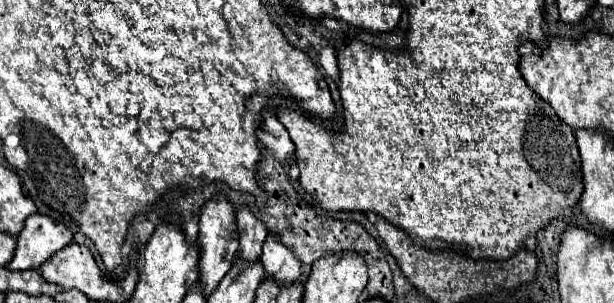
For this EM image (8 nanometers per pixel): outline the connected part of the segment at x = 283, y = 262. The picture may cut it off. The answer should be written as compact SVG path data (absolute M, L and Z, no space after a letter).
M270 234L264 242L264 252L260 256L262 264L264 264L264 270L266 270L266 276L274 276L274 280L284 286L284 284L290 284L298 278L302 278L302 262L296 258L296 254L286 248L278 236Z

